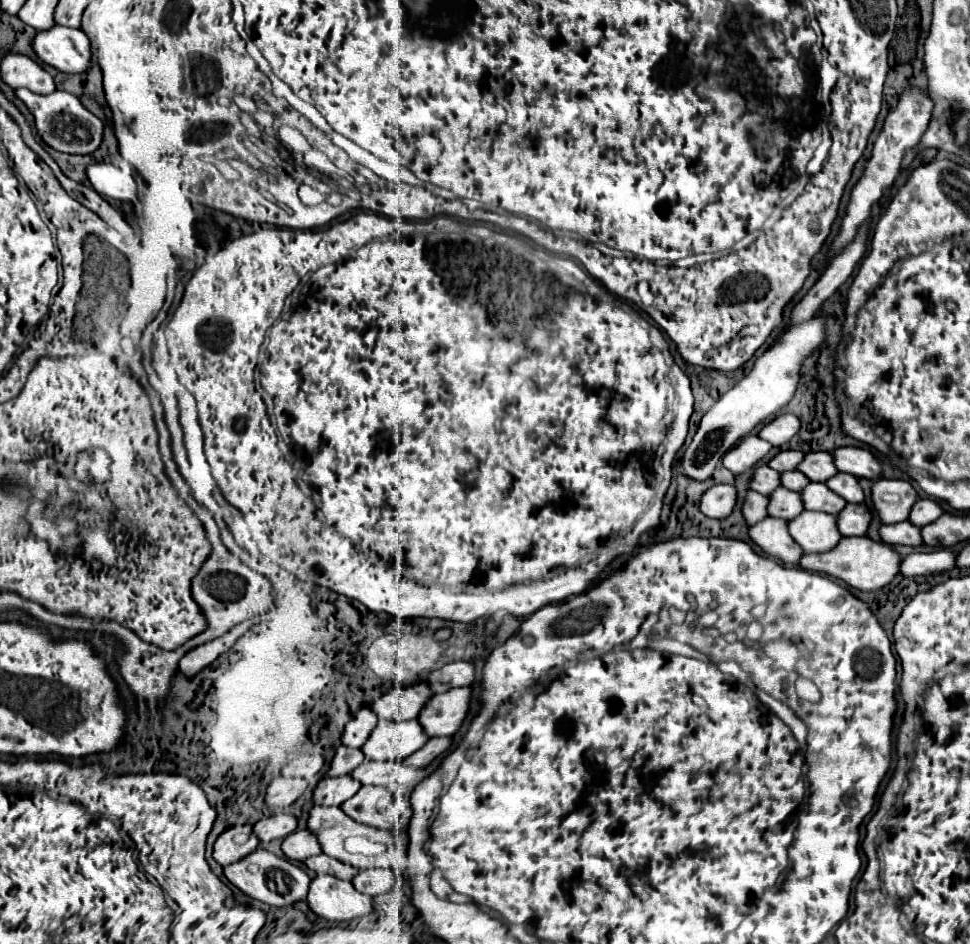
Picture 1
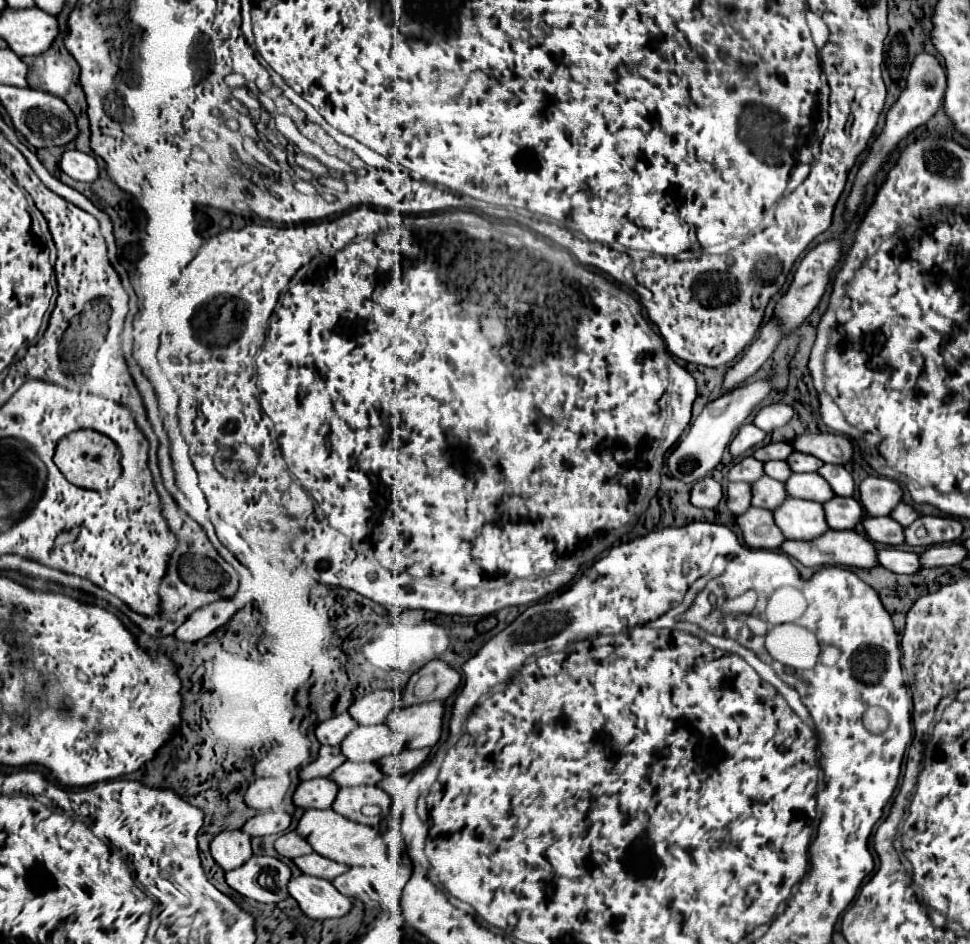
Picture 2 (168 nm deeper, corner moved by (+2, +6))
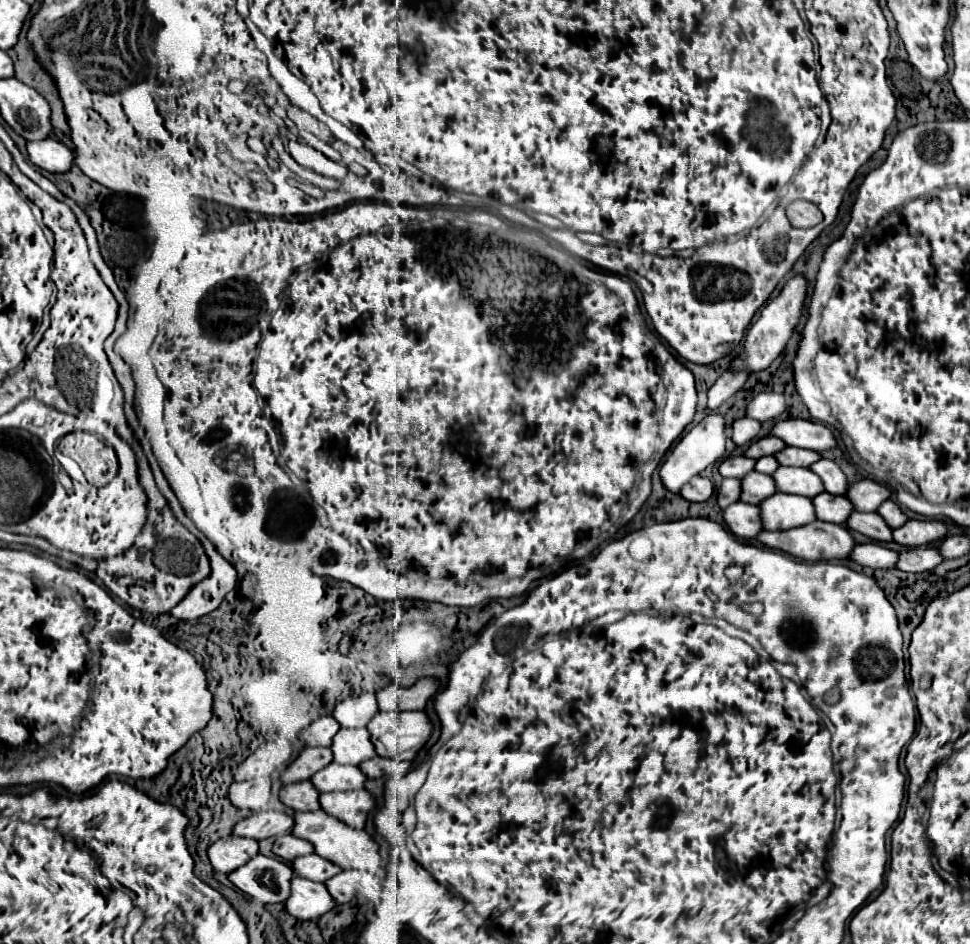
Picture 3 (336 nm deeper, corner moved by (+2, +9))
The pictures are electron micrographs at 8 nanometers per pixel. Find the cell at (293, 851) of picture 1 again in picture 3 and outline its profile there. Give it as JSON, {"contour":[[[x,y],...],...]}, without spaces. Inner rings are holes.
{"contour":[[[285,833],[281,837],[275,839],[273,843],[273,853],[285,861],[293,861],[295,857],[301,857],[301,855],[309,855],[313,853],[313,847],[311,843],[307,843],[305,839],[299,839],[291,833]]]}

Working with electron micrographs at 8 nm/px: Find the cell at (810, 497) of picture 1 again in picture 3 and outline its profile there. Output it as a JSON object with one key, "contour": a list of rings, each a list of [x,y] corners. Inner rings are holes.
{"contour":[[[779,467],[773,473],[773,479],[777,483],[777,491],[781,493],[795,493],[813,499],[815,495],[823,493],[823,481],[819,475],[815,475],[809,469],[797,469],[797,467]]]}

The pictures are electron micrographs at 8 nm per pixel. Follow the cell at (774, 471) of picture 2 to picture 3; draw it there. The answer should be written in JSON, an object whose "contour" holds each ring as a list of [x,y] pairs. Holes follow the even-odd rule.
{"contour":[[[761,457],[761,459],[757,461],[757,465],[755,465],[755,471],[773,475],[773,471],[777,471],[777,467],[779,467],[779,463],[777,463],[775,457]]]}

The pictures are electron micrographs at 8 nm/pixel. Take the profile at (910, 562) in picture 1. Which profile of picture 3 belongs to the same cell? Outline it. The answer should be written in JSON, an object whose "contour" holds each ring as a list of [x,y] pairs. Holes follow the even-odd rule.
{"contour":[[[867,543],[867,545],[855,545],[855,551],[851,553],[851,559],[863,567],[871,569],[891,569],[897,567],[899,553],[891,551],[883,545],[877,543]]]}

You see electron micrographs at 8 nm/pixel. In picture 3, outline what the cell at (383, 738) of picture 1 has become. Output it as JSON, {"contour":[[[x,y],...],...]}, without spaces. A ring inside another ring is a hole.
{"contour":[[[341,729],[331,745],[333,761],[343,765],[361,765],[363,761],[375,757],[375,747],[371,743],[369,729]]]}

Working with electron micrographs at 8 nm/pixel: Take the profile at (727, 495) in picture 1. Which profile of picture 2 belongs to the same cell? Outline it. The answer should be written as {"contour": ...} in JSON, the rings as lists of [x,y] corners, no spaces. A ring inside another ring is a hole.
{"contour":[[[703,478],[691,488],[691,504],[697,508],[715,508],[721,498],[721,484],[713,478]]]}

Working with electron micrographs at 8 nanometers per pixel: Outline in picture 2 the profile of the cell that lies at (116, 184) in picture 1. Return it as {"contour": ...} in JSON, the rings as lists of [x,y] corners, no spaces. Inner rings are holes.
{"contour":[[[65,150],[61,154],[61,160],[57,162],[59,170],[71,176],[73,180],[81,182],[93,182],[99,176],[99,166],[93,156],[77,152],[77,150]]]}

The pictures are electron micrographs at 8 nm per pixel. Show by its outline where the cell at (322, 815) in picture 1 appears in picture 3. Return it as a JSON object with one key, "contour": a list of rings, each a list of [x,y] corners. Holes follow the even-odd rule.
{"contour":[[[323,809],[307,811],[307,813],[295,813],[295,825],[293,825],[291,833],[299,839],[313,843],[317,855],[333,861],[341,869],[369,869],[371,865],[375,867],[381,863],[379,845],[369,837],[367,831],[353,829],[353,827],[341,823],[339,819],[335,819],[333,815],[327,815]]]}

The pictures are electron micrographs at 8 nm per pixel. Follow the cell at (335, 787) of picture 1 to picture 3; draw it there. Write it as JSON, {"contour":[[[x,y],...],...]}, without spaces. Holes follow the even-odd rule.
{"contour":[[[299,781],[293,785],[285,785],[281,789],[281,801],[291,807],[293,811],[317,811],[319,805],[319,791],[311,781]]]}

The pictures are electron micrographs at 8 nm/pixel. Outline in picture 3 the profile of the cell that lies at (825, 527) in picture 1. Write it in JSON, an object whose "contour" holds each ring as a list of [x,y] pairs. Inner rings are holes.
{"contour":[[[775,493],[767,497],[759,507],[767,531],[785,531],[817,521],[811,499],[799,495]]]}

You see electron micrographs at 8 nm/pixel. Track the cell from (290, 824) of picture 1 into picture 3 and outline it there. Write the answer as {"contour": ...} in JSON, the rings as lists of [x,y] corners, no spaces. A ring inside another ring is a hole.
{"contour":[[[261,811],[245,817],[233,827],[233,833],[239,837],[251,837],[255,841],[267,839],[273,835],[283,835],[293,827],[293,819],[281,811]]]}

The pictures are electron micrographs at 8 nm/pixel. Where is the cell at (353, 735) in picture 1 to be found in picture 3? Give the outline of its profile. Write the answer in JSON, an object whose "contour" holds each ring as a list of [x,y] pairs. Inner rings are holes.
{"contour":[[[331,715],[313,721],[303,733],[303,741],[305,741],[303,749],[307,749],[307,747],[331,747],[333,737],[339,729],[341,729],[341,725]]]}

